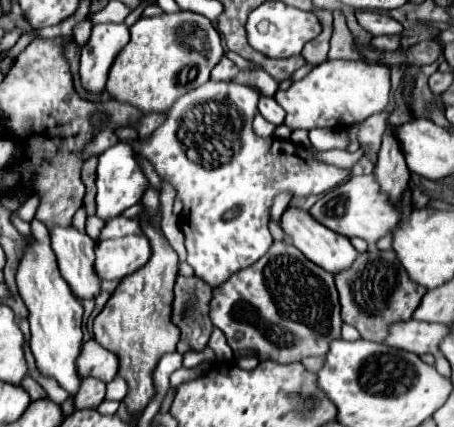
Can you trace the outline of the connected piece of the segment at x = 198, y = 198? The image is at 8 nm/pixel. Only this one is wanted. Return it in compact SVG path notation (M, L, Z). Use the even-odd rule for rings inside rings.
M208 81L198 89L192 89L192 93L180 97L168 111L166 121L154 131L150 139L146 139L144 143L132 143L134 151L150 159L158 175L174 185L176 197L184 203L180 215L180 229L186 235L186 263L194 269L196 277L204 279L212 287L218 287L222 281L226 281L230 273L250 267L270 249L272 235L268 229L268 213L280 193L292 193L292 199L320 195L350 177L350 169L342 169L318 159L304 145L294 145L286 139L254 135L252 119L258 111L258 99L260 91L254 87ZM228 211L238 211L238 215L234 219L224 219Z

